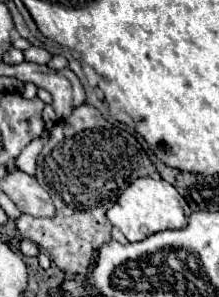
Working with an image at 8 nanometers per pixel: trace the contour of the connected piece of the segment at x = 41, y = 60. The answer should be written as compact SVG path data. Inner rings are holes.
M29 47L23 54L26 61L39 65L45 65L51 59L51 53L47 53L45 49L39 49L39 47Z

